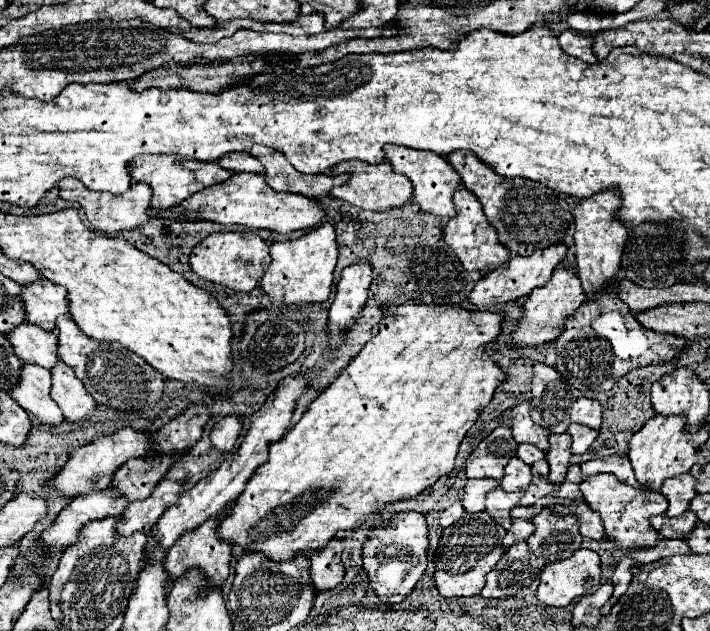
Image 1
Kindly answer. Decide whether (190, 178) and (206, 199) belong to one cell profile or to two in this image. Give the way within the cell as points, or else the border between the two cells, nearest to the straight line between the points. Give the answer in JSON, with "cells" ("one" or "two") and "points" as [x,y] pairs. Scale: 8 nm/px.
{"cells":"two","points":[[157,215],[159,212],[179,207],[193,194],[205,188],[222,184],[225,180],[231,178],[234,173]]}

